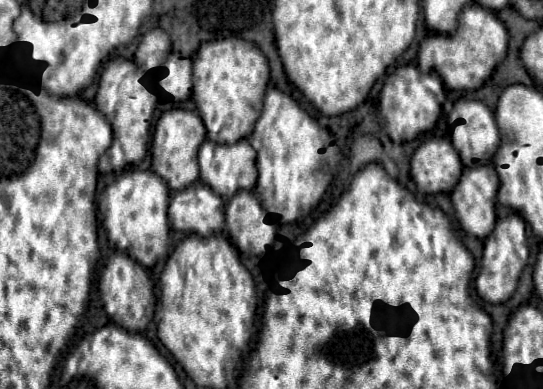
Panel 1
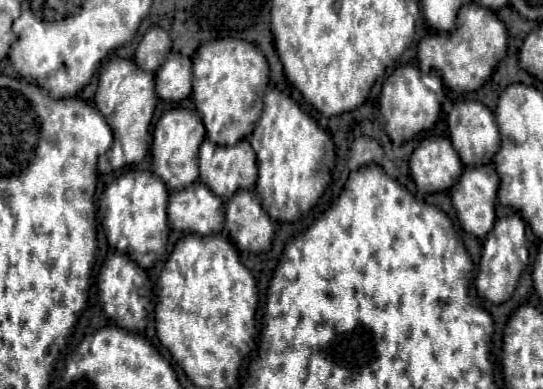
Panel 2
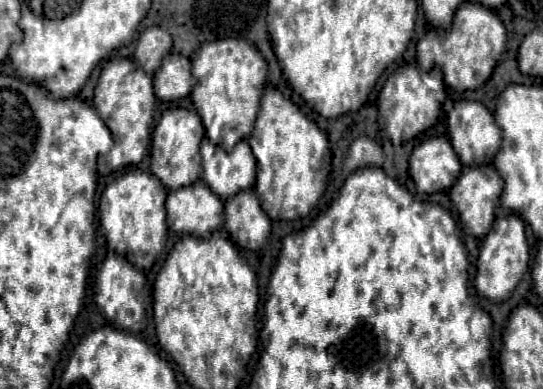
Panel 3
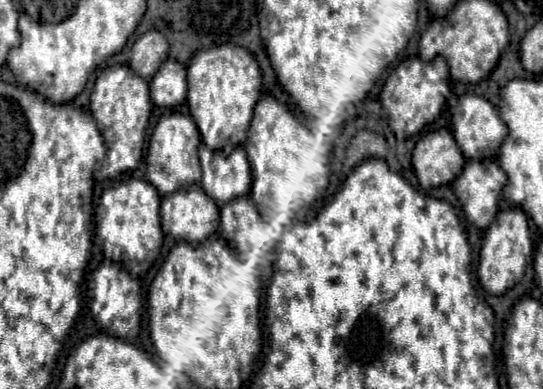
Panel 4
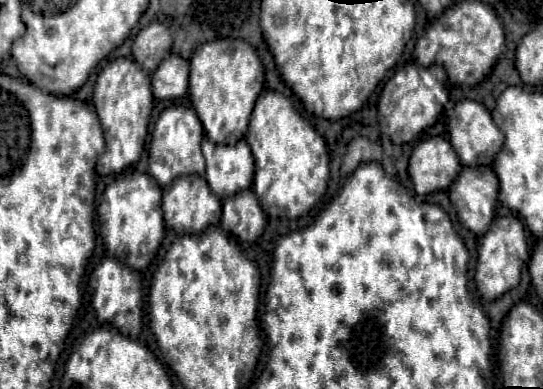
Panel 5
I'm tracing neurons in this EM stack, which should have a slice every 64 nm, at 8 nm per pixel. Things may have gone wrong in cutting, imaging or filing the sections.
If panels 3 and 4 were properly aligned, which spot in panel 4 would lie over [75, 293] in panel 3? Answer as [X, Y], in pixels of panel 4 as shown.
[72, 299]

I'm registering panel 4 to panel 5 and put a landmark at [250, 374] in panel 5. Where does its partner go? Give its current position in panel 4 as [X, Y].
[253, 368]

